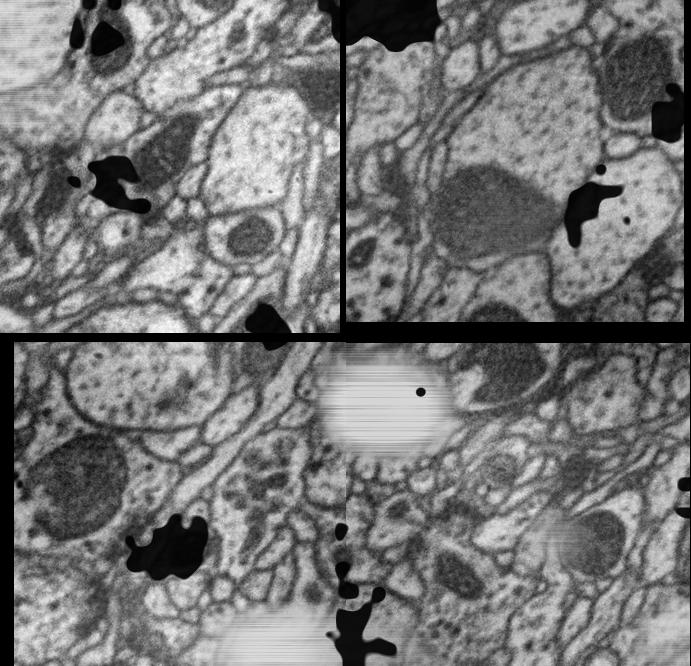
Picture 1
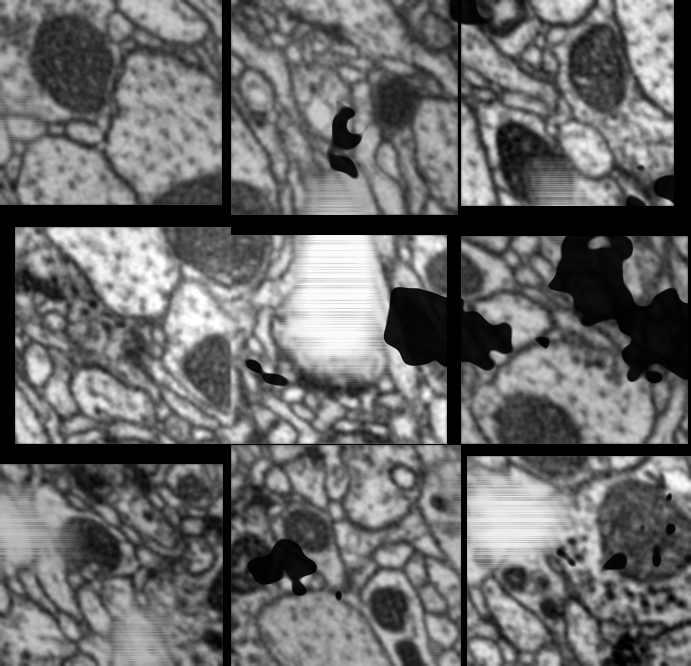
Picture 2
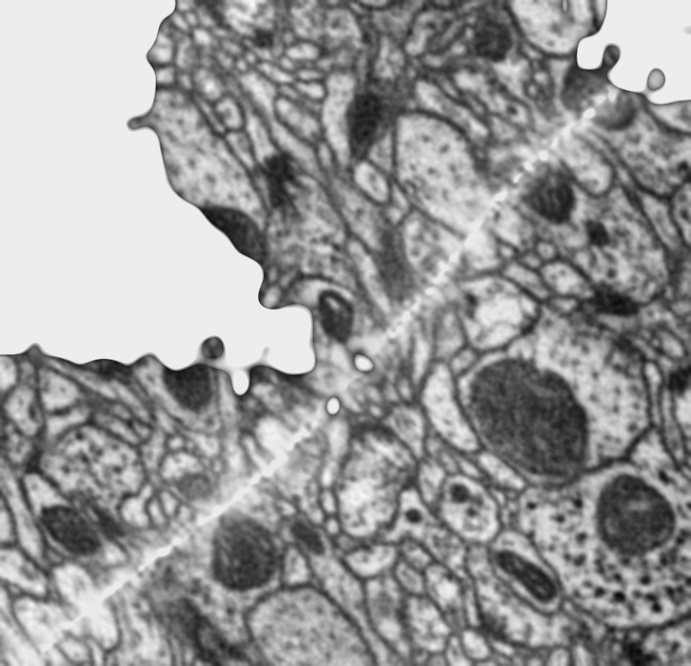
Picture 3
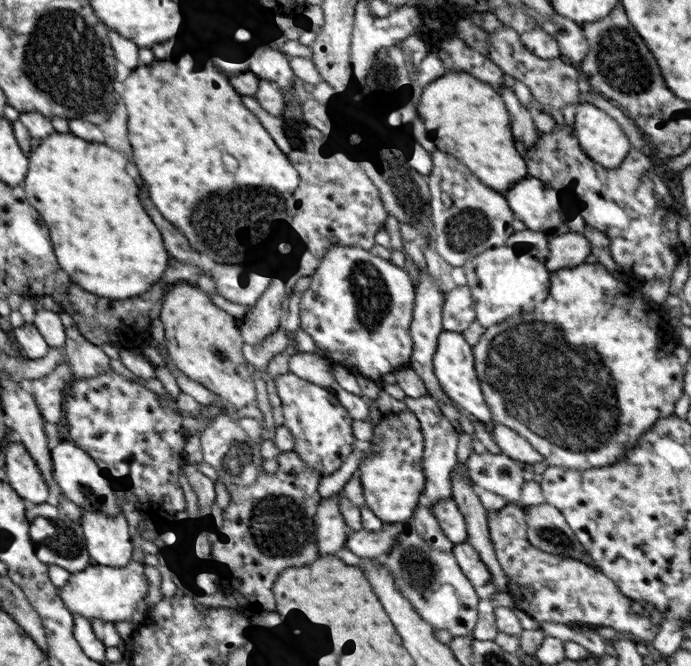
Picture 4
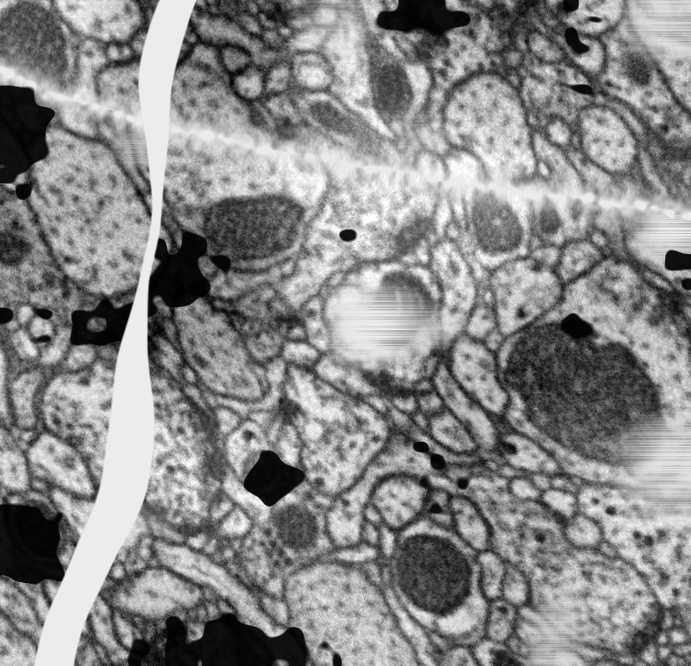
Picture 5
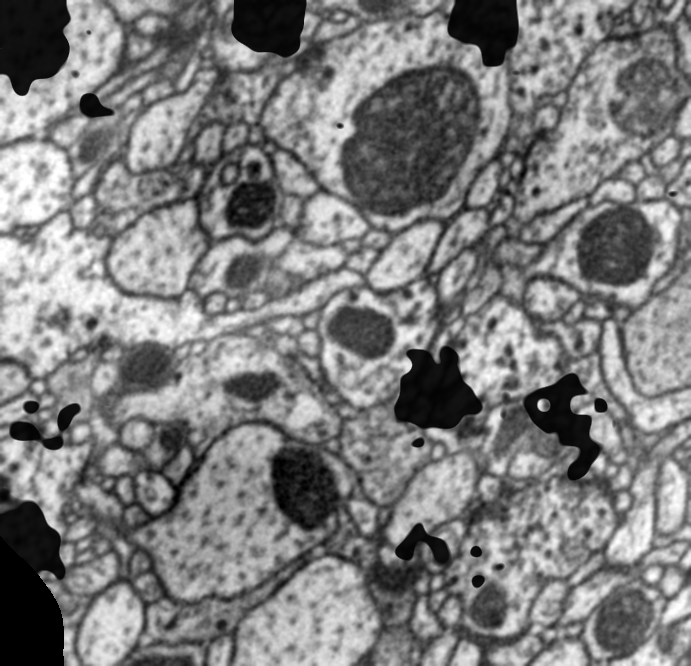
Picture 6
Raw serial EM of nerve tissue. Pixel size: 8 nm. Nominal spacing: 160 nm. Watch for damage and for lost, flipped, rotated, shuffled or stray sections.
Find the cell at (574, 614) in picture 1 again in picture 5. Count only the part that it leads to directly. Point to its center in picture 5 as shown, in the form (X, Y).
(133, 541)

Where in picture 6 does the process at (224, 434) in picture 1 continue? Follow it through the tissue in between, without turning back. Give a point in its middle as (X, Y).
(406, 257)

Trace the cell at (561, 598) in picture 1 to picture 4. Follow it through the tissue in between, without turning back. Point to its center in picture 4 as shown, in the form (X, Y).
(181, 640)

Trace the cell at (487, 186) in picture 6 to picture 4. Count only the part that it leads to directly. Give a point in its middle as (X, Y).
(511, 443)

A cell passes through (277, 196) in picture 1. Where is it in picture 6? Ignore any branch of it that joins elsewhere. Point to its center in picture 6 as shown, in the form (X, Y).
(155, 256)

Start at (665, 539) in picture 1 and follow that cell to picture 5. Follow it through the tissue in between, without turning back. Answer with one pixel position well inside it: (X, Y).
(6, 461)

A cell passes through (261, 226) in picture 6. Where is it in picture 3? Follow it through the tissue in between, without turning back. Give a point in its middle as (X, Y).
(513, 229)

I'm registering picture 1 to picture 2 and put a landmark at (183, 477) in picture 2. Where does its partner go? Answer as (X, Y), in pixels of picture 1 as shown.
(510, 461)

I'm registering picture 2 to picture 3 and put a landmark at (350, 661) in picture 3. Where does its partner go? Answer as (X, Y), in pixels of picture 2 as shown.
(353, 662)

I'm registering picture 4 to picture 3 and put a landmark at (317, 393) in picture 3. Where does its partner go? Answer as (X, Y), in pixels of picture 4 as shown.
(348, 356)

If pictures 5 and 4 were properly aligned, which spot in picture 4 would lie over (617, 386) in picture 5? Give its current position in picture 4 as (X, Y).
(583, 378)

